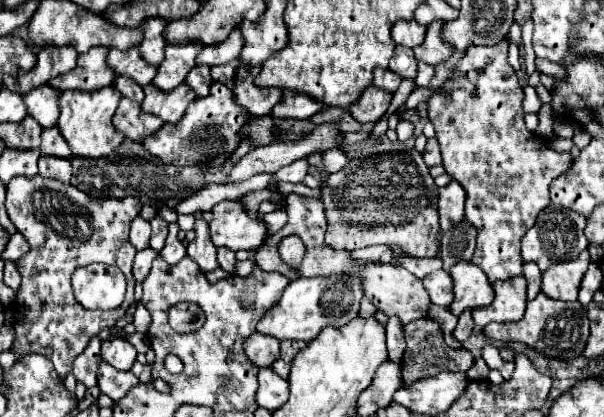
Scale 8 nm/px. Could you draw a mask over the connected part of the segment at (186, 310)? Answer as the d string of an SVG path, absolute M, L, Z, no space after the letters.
M178 303L170 309L170 327L178 333L194 333L204 323L204 311L196 303Z

